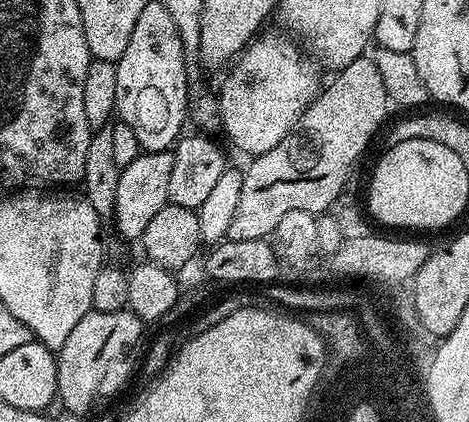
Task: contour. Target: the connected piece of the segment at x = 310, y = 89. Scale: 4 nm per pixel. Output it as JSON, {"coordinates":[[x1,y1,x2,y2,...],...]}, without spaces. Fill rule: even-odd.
{"coordinates":[[263,33,252,39,230,64,223,84,217,87,222,134,227,134,228,141,237,150,244,151,247,157,269,153,281,137,295,128,303,110,321,90,320,68,316,60,311,57,303,59,300,44,283,35]]}

